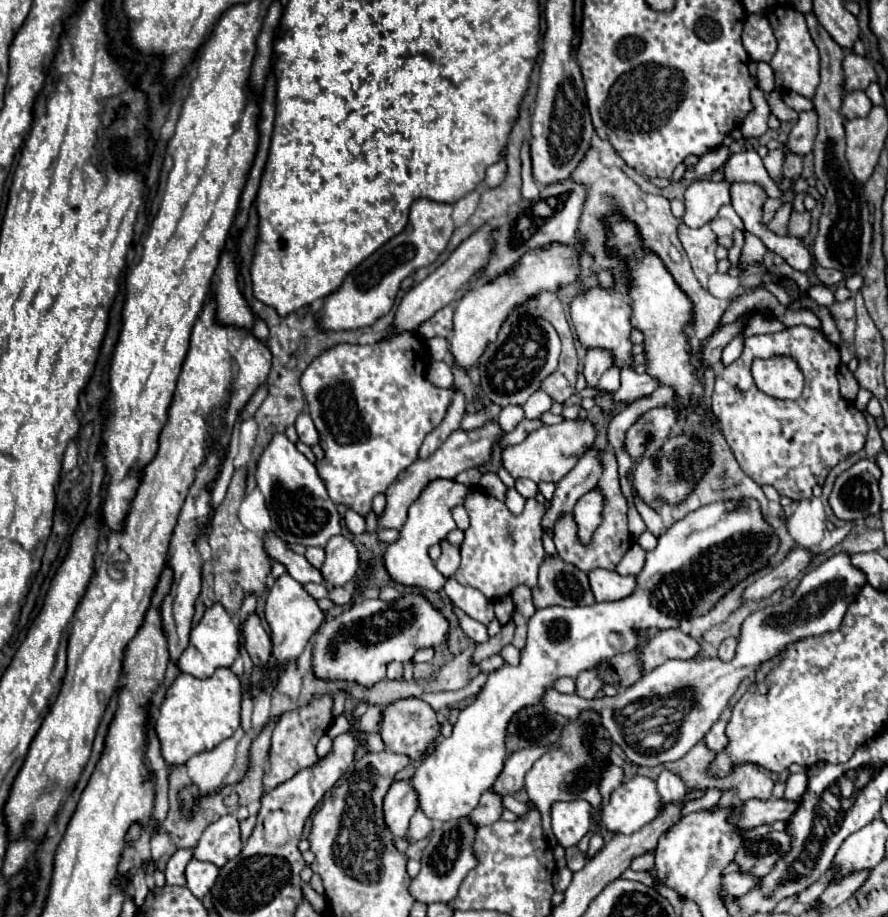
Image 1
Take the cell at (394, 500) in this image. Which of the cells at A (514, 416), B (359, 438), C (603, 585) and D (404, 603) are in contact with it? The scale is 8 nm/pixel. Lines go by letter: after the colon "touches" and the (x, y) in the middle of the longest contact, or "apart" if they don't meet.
A: touches (499, 425)
B: touches (399, 474)
C: apart
D: apart

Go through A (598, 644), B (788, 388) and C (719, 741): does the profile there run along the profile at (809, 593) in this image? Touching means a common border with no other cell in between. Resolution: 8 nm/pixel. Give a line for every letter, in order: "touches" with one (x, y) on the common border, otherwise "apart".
A: touches (543, 692)
B: apart
C: touches (710, 729)

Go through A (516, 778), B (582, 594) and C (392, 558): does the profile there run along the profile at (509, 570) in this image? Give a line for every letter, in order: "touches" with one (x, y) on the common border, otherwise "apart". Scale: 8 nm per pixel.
A: apart
B: touches (538, 571)
C: touches (466, 494)

